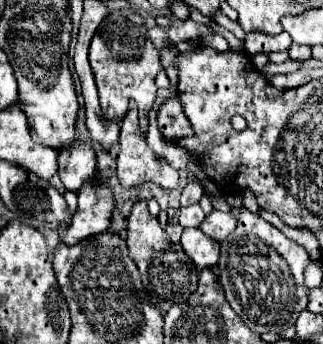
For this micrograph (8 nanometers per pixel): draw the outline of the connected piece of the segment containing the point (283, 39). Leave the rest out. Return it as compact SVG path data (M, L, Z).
M263 32L245 34L245 50L249 54L283 52L283 50L289 50L289 46L291 46L291 36L287 32L281 32L277 36L265 36Z

